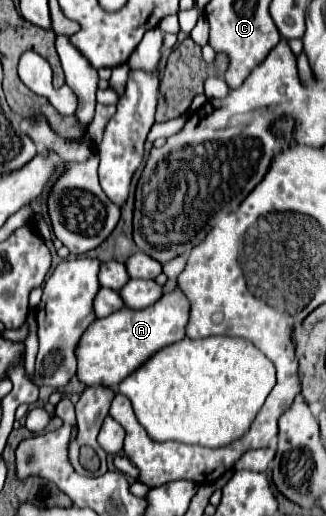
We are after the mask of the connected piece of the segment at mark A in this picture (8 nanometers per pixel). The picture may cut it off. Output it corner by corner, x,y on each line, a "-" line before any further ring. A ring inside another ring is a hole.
176,288
172,294
162,296
156,304
144,310
116,310
106,318
96,318
88,330
80,336
76,354
76,378
84,386
106,386
116,388
132,370
146,362
156,350
184,338
184,326
188,324
188,298

